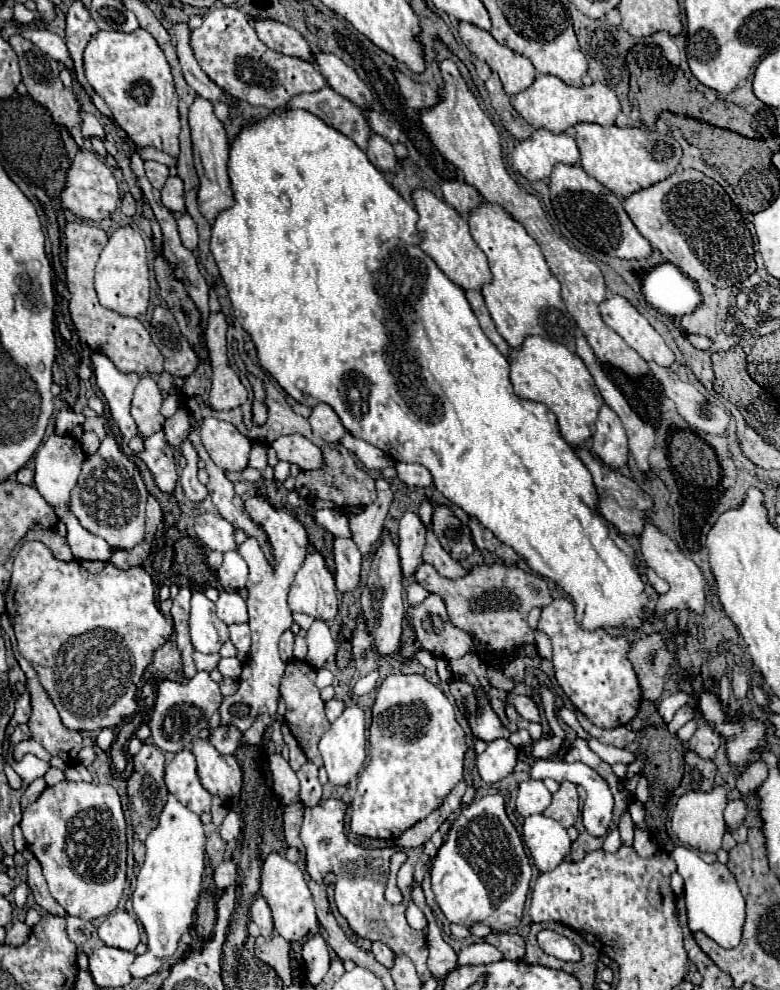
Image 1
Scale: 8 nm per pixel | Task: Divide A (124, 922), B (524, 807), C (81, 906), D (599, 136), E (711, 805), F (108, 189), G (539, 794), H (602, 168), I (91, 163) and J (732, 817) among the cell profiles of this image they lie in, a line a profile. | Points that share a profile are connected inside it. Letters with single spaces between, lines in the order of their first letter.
A
B G
C
D H
E
F I
J

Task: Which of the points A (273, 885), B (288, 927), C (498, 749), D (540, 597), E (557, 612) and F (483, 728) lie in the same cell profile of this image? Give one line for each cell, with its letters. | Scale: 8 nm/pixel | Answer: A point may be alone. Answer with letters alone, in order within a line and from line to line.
A B
C
D
E
F

